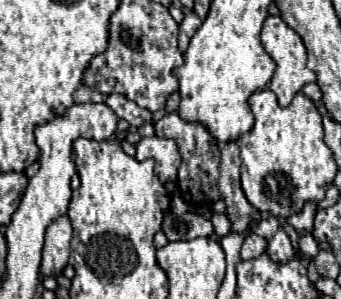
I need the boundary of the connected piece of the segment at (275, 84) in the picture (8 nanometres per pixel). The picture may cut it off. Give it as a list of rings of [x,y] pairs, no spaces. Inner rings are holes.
[[[269,16],[263,24],[263,30],[261,30],[261,42],[263,42],[263,48],[269,52],[269,56],[275,60],[277,64],[277,70],[269,82],[269,90],[275,92],[277,100],[279,100],[279,106],[289,106],[293,96],[297,92],[301,92],[301,88],[309,82],[315,82],[317,80],[317,74],[313,70],[307,68],[307,52],[305,52],[305,46],[301,42],[301,38],[297,36],[297,32],[293,32],[283,20],[281,16]]]

